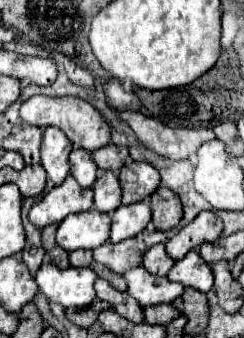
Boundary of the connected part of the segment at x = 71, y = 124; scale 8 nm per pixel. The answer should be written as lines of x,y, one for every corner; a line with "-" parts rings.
36,95
36,97
30,97
22,103
20,117
28,125
36,125
36,127
42,127
42,129
44,127
62,129
76,149
96,151
96,149
108,145
108,141
110,141
108,123
104,123
98,109
94,109
90,103
82,101
80,97
44,97
44,95

